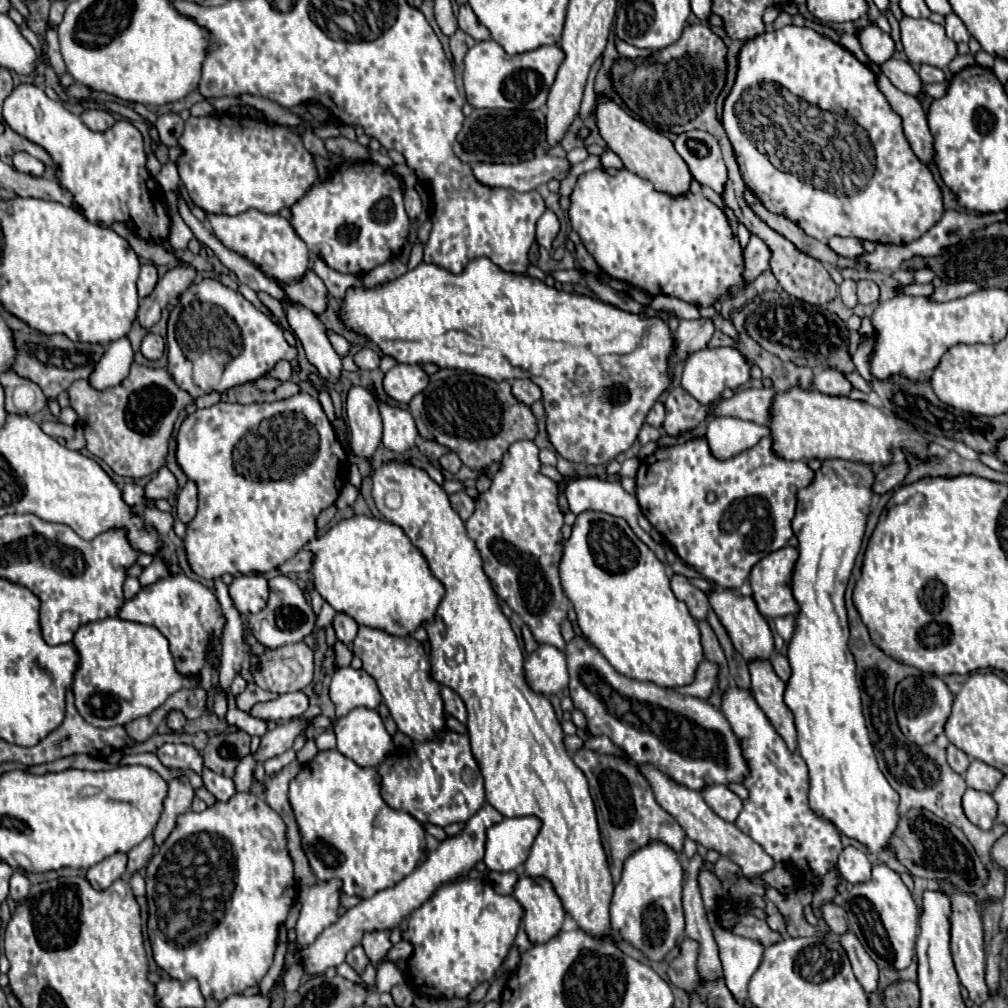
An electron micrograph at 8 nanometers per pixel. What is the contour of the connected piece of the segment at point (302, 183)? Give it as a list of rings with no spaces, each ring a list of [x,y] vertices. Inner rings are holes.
[[[226,112],[186,120],[184,132],[178,140],[182,154],[176,160],[180,182],[196,206],[208,214],[228,214],[236,216],[250,208],[266,214],[278,214],[282,208],[292,208],[302,200],[312,186],[318,182],[318,170],[314,156],[304,148],[302,138],[290,126],[280,126],[266,120],[252,118],[252,128],[246,118],[236,118]]]

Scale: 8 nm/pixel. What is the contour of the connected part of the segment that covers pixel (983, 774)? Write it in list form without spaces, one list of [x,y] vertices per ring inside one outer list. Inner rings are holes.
[[[972,760],[964,778],[966,778],[966,784],[970,788],[992,794],[996,790],[996,786],[1000,784],[1000,780],[1004,778],[1004,774],[996,768],[980,762],[980,760]]]

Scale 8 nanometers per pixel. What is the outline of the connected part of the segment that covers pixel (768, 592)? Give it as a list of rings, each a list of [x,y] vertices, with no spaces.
[[[784,546],[772,554],[768,554],[764,560],[760,560],[752,572],[750,572],[750,586],[754,590],[752,598],[758,604],[758,610],[762,616],[768,618],[776,618],[776,616],[796,616],[800,612],[798,602],[794,600],[792,594],[792,574],[794,574],[794,566],[798,562],[798,550],[792,546]]]

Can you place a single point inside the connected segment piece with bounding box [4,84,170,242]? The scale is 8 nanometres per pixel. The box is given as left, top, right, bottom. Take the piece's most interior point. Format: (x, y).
(105, 171)

